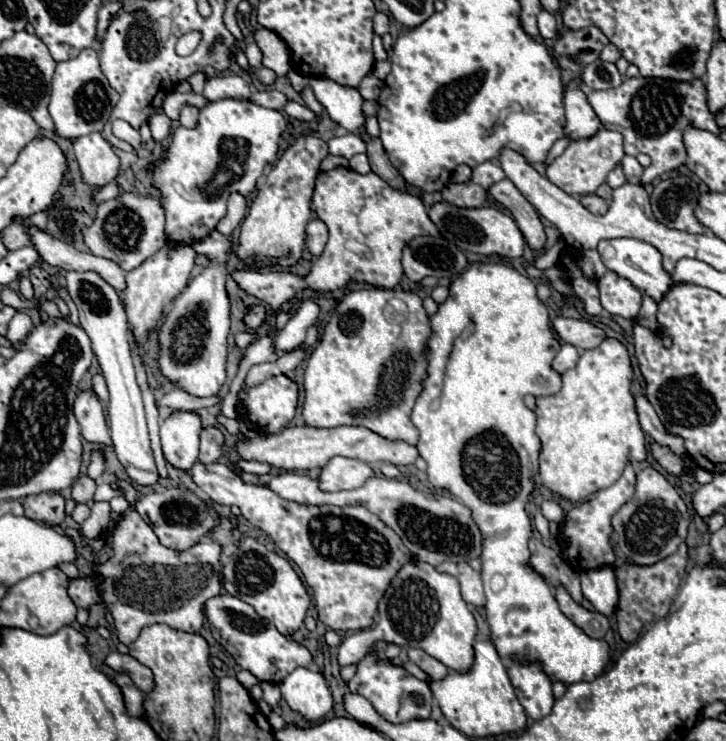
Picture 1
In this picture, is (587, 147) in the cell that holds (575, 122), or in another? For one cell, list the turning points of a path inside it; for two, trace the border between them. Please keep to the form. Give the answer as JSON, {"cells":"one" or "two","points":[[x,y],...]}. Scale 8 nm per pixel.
{"cells":"two","points":[[543,168],[550,166],[558,156],[561,156],[570,142],[581,140],[582,138],[591,138],[602,127]]}

